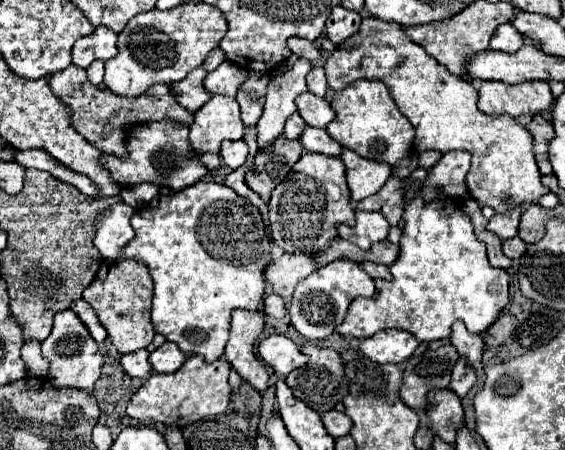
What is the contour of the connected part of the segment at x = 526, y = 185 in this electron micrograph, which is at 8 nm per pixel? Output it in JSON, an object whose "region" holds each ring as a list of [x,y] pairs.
{"region":[[[377,17],[363,19],[359,31],[353,37],[349,37],[347,41],[343,41],[333,51],[333,55],[329,55],[329,59],[325,63],[325,71],[327,71],[329,87],[333,87],[335,91],[341,91],[347,85],[351,85],[353,81],[363,79],[363,77],[383,81],[389,87],[391,97],[397,103],[399,111],[415,127],[415,137],[419,139],[419,147],[417,147],[417,139],[415,139],[415,149],[419,149],[419,153],[423,153],[427,149],[437,149],[441,153],[457,151],[457,149],[469,151],[471,153],[471,169],[467,173],[467,189],[481,207],[489,205],[497,213],[505,213],[523,203],[537,203],[537,199],[541,195],[549,193],[549,189],[545,185],[541,185],[541,173],[539,173],[539,167],[533,157],[531,133],[527,133],[527,129],[509,115],[481,113],[477,109],[477,89],[473,83],[449,73],[441,63],[437,63],[433,57],[429,57],[419,45],[415,45],[403,33],[401,25],[395,25],[393,21],[383,21]]]}

